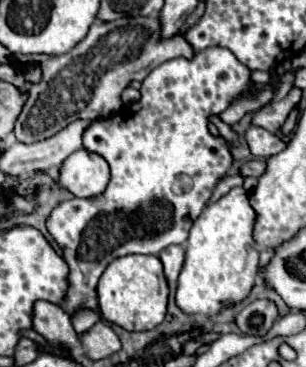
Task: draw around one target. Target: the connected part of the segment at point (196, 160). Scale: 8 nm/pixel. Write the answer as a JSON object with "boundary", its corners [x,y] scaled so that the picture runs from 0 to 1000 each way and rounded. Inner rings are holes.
{"boundary":[[[667,134],[667,144],[634,144],[627,161],[562,161],[516,177],[484,210],[464,221],[458,275],[405,286],[386,319],[314,324],[288,351],[275,351],[275,406],[301,417],[327,417],[366,466],[366,488],[346,520],[307,542],[229,542],[196,553],[163,597],[157,629],[183,651],[183,662],[209,678],[209,711],[229,728],[229,787],[216,815],[203,820],[203,842],[229,858],[255,837],[314,837],[314,771],[340,733],[386,700],[425,689],[464,695],[516,695],[549,668],[601,668],[614,651],[614,629],[634,597],[680,559],[686,531],[712,493],[758,455],[758,417],[732,373],[699,373],[680,351],[686,319],[739,302],[771,270],[824,270],[850,248],[830,237],[824,193],[784,172],[752,134]],[[608,477],[621,504],[595,510],[582,482]]]}

